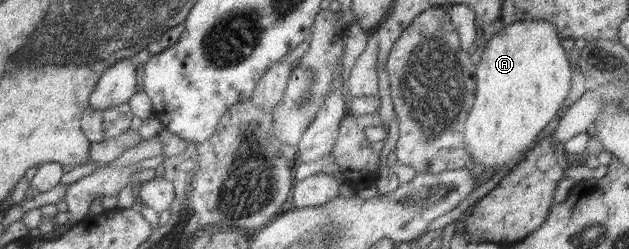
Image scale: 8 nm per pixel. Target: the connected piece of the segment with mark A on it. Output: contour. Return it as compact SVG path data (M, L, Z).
M545 19L519 20L508 24L485 44L478 64L474 66L476 92L464 125L464 144L472 166L482 165L485 171L500 171L511 161L526 154L526 146L553 121L560 104L567 101L571 69L568 56L561 46L561 37Z

